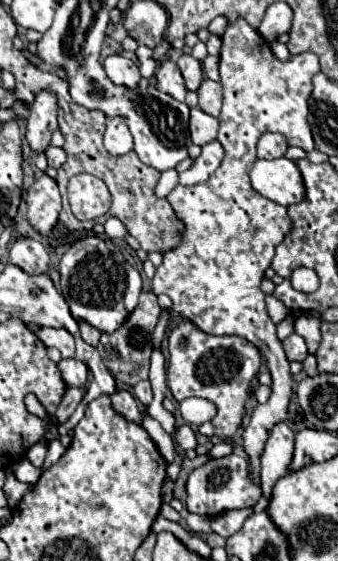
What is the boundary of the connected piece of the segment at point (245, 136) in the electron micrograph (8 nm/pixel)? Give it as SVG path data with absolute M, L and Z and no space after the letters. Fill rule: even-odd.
M239 18L227 26L219 62L223 108L217 136L225 150L225 158L207 182L197 186L175 186L169 192L167 200L177 220L183 222L181 244L165 252L163 262L151 280L153 292L167 294L173 300L173 310L191 320L199 330L217 336L235 334L245 338L267 358L273 394L265 404L255 408L249 426L243 432L243 448L249 456L255 484L259 484L259 458L269 430L273 424L287 418L291 400L293 382L289 360L275 334L275 324L267 314L265 294L259 288L263 274L275 256L275 246L283 240L283 234L291 230L291 220L283 206L253 190L249 170L255 162L255 144L265 132L281 132L289 145L303 148L305 152L315 148L307 122L307 100L313 88L311 78L317 72L319 60L313 52L303 52L281 62L267 42L261 40L259 32L245 20Z

